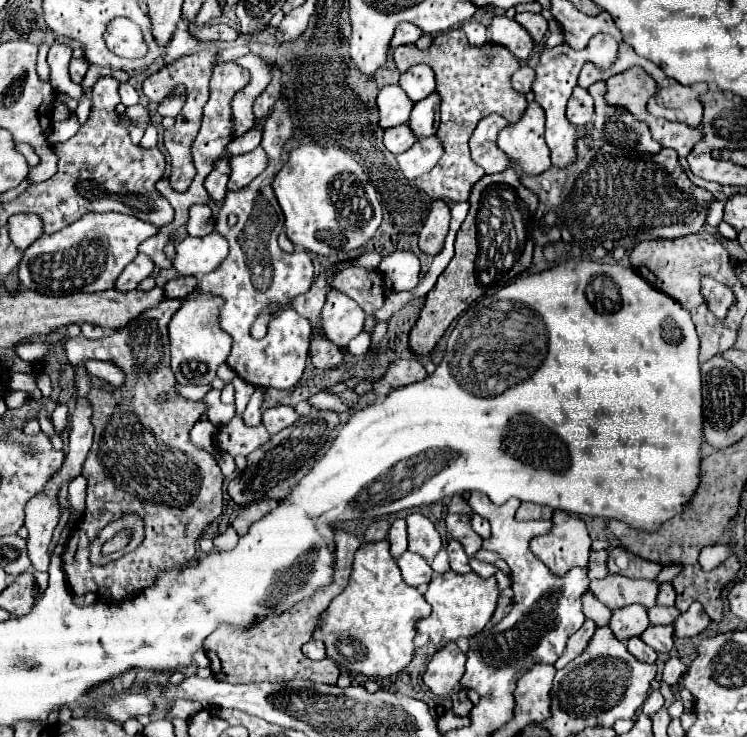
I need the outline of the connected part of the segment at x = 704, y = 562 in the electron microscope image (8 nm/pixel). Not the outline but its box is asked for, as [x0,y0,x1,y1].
[699,545,731,571]

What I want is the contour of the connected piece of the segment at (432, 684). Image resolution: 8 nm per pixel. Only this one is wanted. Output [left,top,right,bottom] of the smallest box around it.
[423,645,465,695]

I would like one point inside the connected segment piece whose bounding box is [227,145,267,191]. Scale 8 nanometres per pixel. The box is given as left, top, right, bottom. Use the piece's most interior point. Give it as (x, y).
(244, 168)

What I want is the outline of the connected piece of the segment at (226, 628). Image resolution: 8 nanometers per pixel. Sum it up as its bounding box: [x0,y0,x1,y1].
[203,529,361,685]

